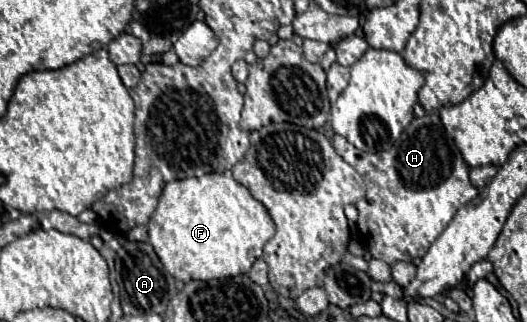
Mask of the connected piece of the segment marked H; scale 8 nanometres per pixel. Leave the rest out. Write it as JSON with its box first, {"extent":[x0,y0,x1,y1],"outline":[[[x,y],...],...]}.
{"extent":[334,112,478,264],"outline":[[[428,112],[422,118],[414,118],[410,126],[402,132],[400,142],[384,152],[362,152],[356,146],[352,146],[346,138],[334,136],[334,148],[336,152],[364,178],[366,182],[366,200],[364,204],[358,204],[358,230],[362,236],[364,246],[370,250],[374,258],[386,260],[386,264],[394,264],[398,260],[412,262],[414,258],[422,258],[430,244],[442,234],[442,230],[448,226],[448,222],[454,218],[458,208],[468,204],[472,198],[478,196],[478,190],[470,184],[468,172],[470,166],[464,162],[462,154],[454,146],[452,138],[446,134],[438,112]]]}

